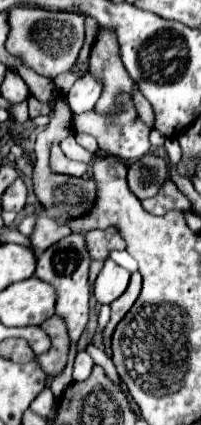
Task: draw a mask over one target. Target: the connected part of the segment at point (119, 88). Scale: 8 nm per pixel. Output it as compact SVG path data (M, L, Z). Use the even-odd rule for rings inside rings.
M104 27L98 29L98 37L90 49L90 73L104 83L104 91L96 103L96 111L100 113L114 111L114 97L118 93L132 93L134 81L122 65L118 55L118 37L114 31L106 31Z

